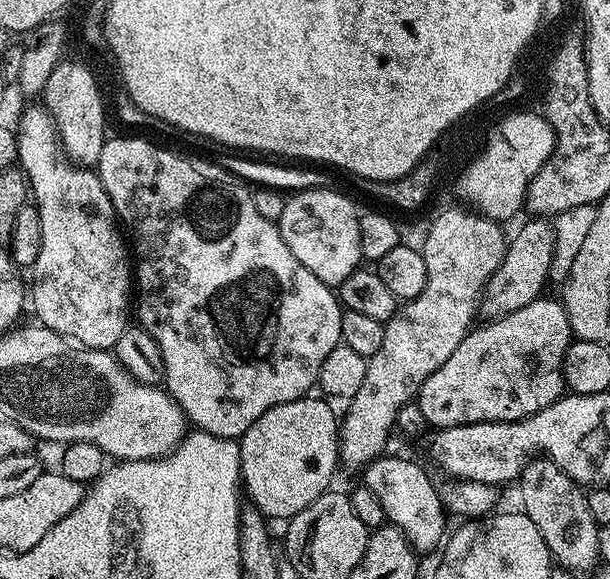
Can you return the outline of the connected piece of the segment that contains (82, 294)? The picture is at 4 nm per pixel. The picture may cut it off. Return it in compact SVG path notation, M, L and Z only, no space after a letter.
M45 106L30 107L19 117L16 136L17 166L28 180L28 191L32 196L33 206L37 207L40 213L42 248L40 257L36 257L32 268L32 303L34 299L37 322L56 333L68 336L69 339L80 341L86 347L113 349L126 332L126 318L129 315L131 318L132 315L132 255L120 230L118 214L114 212L112 201L100 181L97 170L77 166L66 158L66 153L58 141L54 118Z

